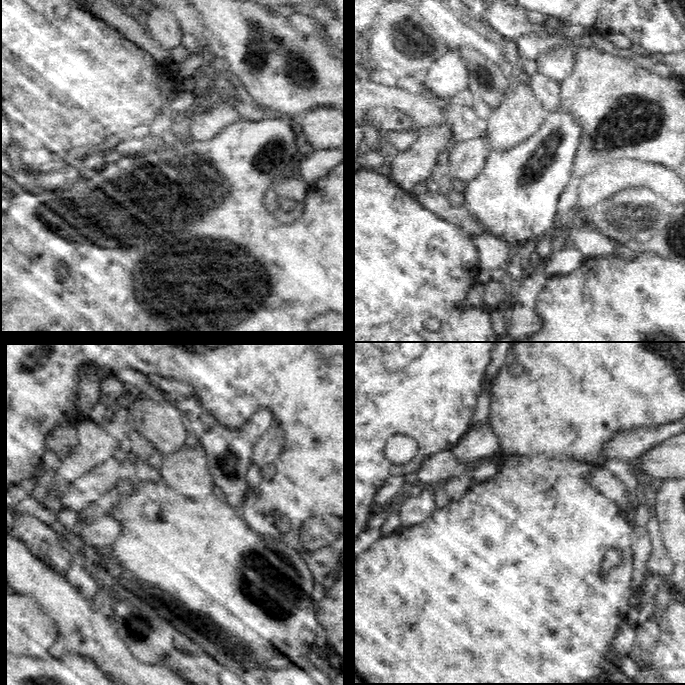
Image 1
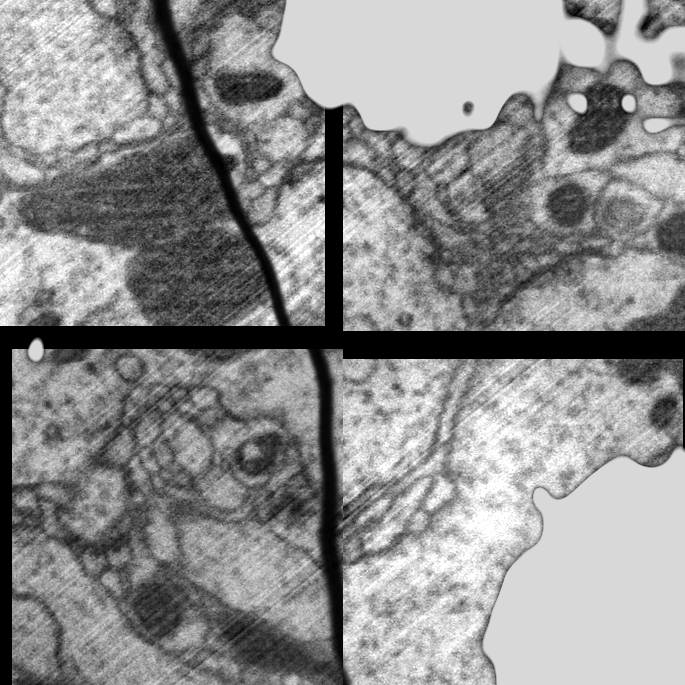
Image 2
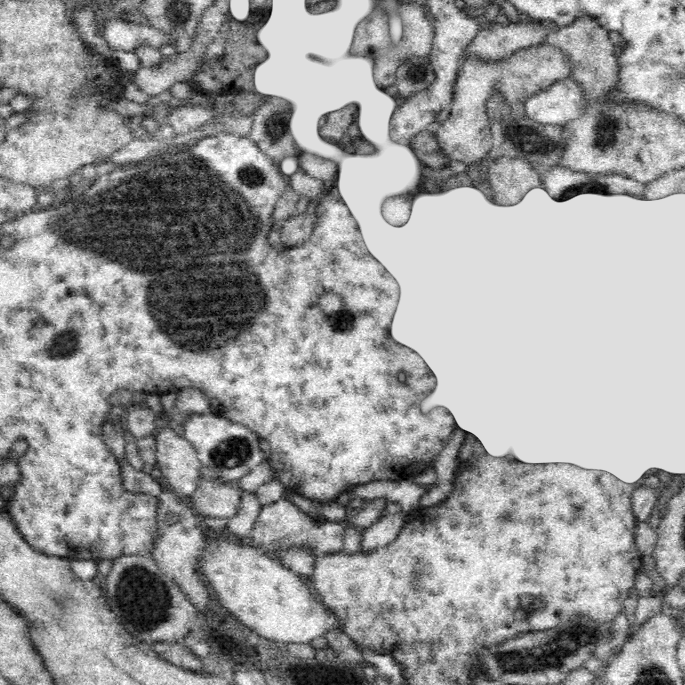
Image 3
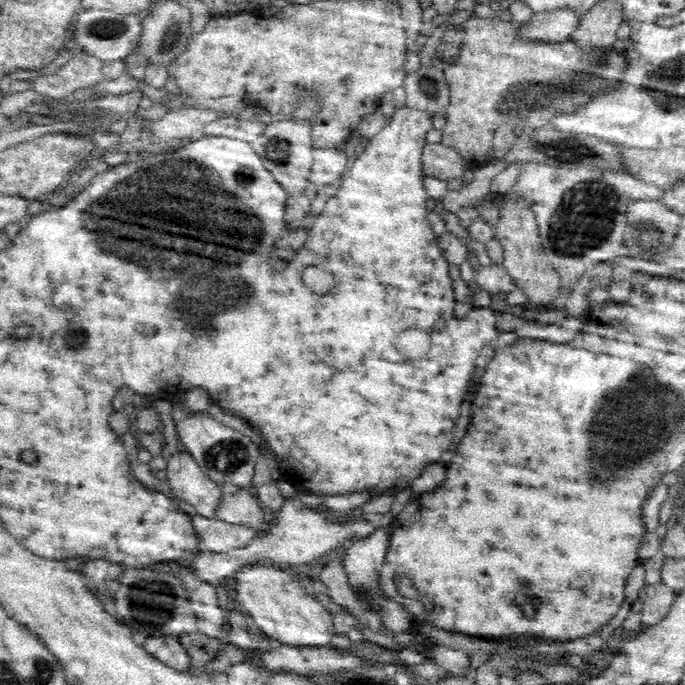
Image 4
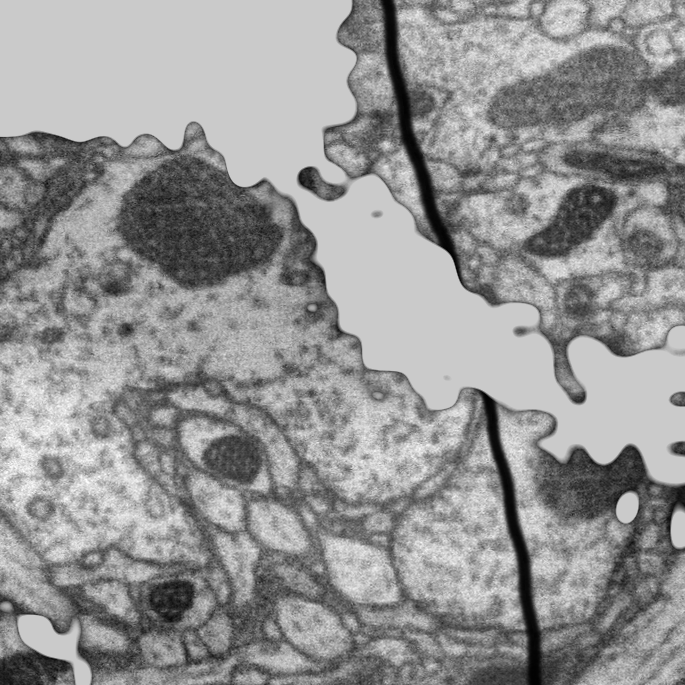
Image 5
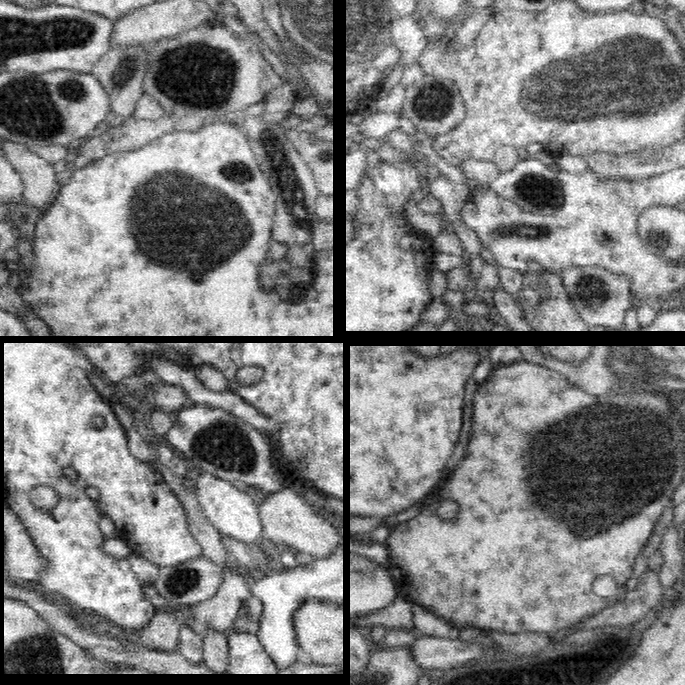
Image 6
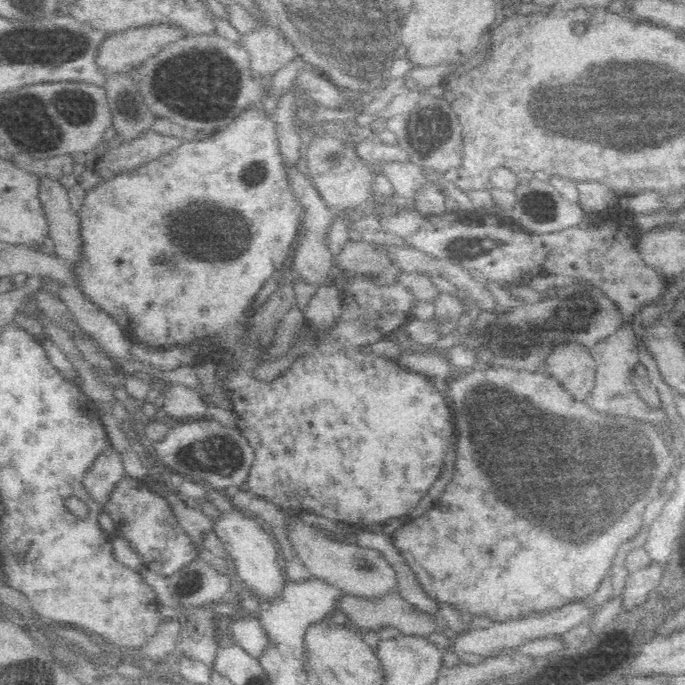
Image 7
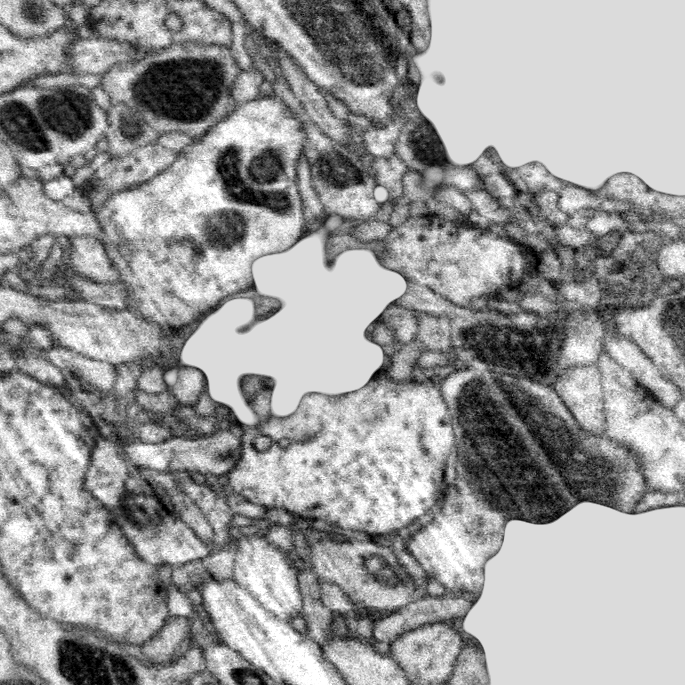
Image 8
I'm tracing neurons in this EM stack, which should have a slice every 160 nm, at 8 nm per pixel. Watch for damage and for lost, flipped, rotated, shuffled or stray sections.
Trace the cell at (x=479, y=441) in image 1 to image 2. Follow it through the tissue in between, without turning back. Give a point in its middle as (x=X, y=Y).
(x=391, y=526)

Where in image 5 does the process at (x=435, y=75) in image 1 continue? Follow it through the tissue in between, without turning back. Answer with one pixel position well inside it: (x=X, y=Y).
(x=566, y=16)

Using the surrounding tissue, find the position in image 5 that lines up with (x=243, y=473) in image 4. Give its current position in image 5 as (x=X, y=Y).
(x=251, y=471)

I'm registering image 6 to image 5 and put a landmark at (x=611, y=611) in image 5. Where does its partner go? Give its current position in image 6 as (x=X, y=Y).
(x=635, y=610)

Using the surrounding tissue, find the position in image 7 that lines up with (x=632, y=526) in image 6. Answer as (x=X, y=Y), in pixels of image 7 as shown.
(x=625, y=523)

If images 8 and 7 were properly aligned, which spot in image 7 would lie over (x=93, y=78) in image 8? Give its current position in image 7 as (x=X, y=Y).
(x=93, y=78)

